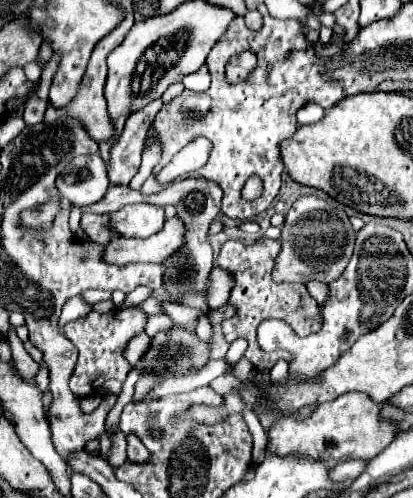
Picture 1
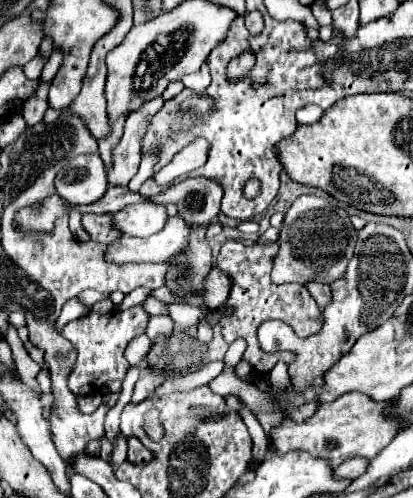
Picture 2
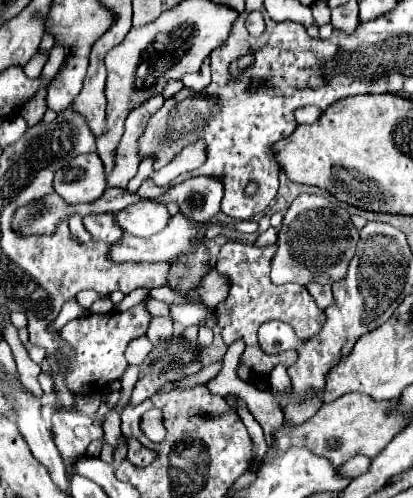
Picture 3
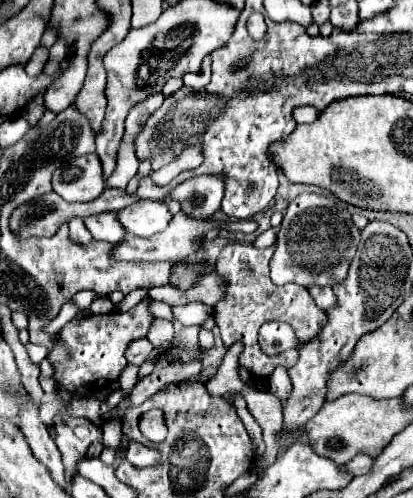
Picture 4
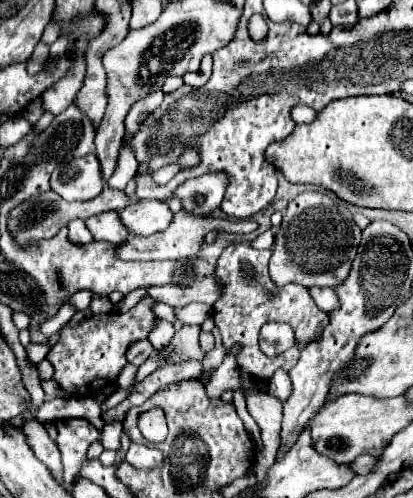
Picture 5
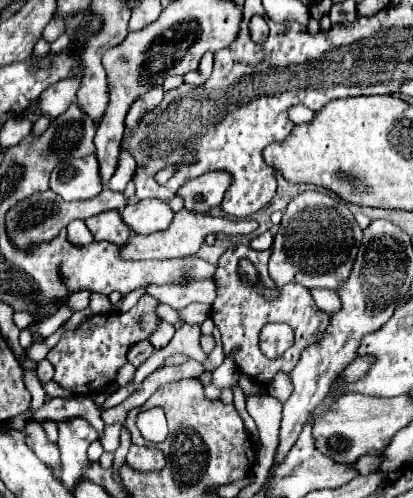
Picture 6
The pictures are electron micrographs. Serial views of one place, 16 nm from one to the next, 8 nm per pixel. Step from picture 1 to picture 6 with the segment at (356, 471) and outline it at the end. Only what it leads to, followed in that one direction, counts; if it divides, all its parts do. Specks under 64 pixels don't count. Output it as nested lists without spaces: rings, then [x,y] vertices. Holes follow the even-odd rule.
[[[360,456],[358,462],[354,464],[358,472],[376,472],[376,468],[380,468],[380,456]]]

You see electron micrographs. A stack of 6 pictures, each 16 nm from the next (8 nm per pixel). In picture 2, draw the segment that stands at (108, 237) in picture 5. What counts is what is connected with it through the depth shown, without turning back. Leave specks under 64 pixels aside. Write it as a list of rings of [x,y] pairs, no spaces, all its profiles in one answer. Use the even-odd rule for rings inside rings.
[[[86,214],[82,216],[82,226],[96,242],[114,242],[122,232],[112,224],[112,214]]]

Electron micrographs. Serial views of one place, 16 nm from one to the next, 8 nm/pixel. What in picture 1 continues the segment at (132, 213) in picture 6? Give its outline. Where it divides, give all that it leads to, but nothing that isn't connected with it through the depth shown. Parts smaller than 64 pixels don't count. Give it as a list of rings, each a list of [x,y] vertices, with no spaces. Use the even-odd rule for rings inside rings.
[[[128,204],[112,214],[112,228],[116,228],[120,236],[148,238],[160,232],[164,222],[164,208],[154,204]]]

